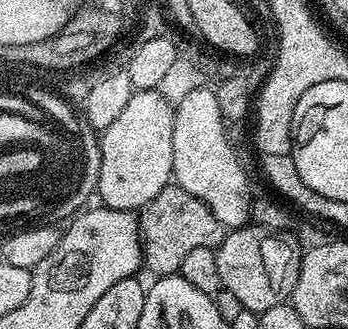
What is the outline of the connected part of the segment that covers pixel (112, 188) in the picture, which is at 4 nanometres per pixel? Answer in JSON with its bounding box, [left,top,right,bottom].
[95,89,174,211]

